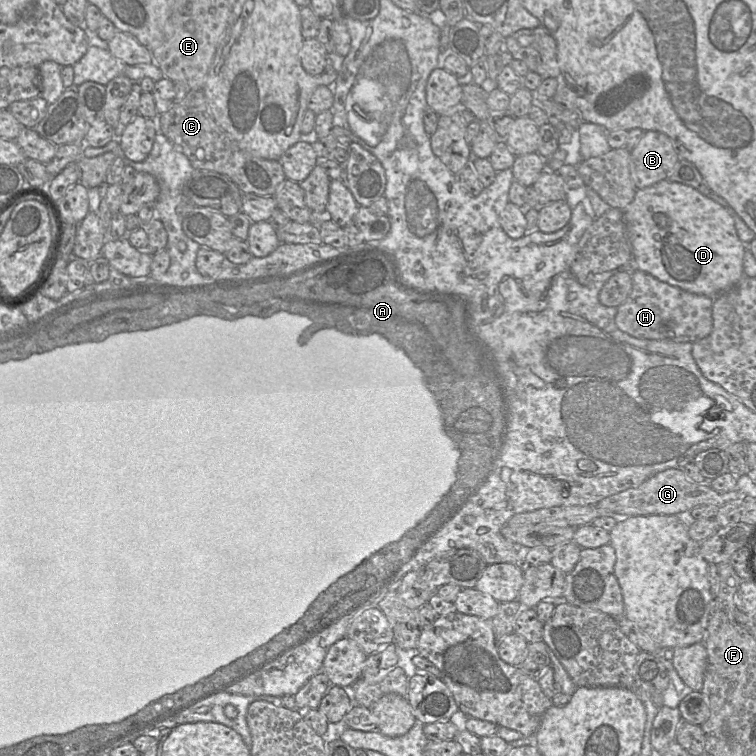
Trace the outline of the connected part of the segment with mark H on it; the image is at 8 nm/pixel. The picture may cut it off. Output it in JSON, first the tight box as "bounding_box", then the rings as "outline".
{"bounding_box":[616,268,714,343],"outline":[[[631,268],[632,290],[628,298],[617,307],[616,326],[623,332],[639,339],[671,340],[695,343],[712,331],[712,306],[714,299],[697,295],[661,282],[653,276]]]}

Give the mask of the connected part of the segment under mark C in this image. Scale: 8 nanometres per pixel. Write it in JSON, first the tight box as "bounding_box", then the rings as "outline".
{"bounding_box":[157,89,286,197],"outline":[[[203,89],[190,90],[182,100],[175,102],[168,112],[158,115],[157,126],[165,137],[189,159],[194,169],[226,175],[243,194],[252,193],[272,197],[278,186],[286,179],[279,161],[252,155],[242,149],[226,131],[217,125],[208,108]]]}

